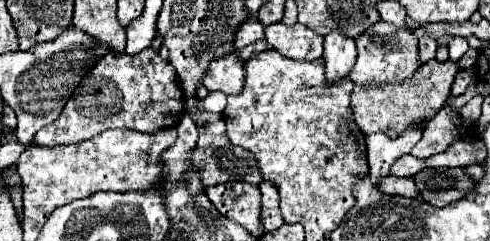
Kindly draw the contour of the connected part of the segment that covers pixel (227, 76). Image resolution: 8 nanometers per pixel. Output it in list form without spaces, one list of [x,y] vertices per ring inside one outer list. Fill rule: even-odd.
[[[233,52],[229,56],[211,62],[207,74],[203,76],[203,86],[209,92],[219,90],[229,96],[229,94],[239,94],[243,90],[243,80],[245,80],[243,60]]]

